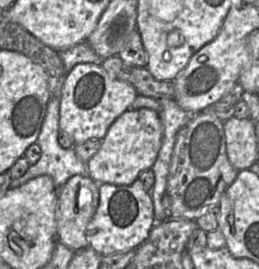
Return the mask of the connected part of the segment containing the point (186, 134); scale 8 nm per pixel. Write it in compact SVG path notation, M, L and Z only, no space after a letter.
M198 113L180 129L171 157L166 193L171 198L170 219L195 220L211 206L219 204L221 195L238 174L227 156L224 121Z

